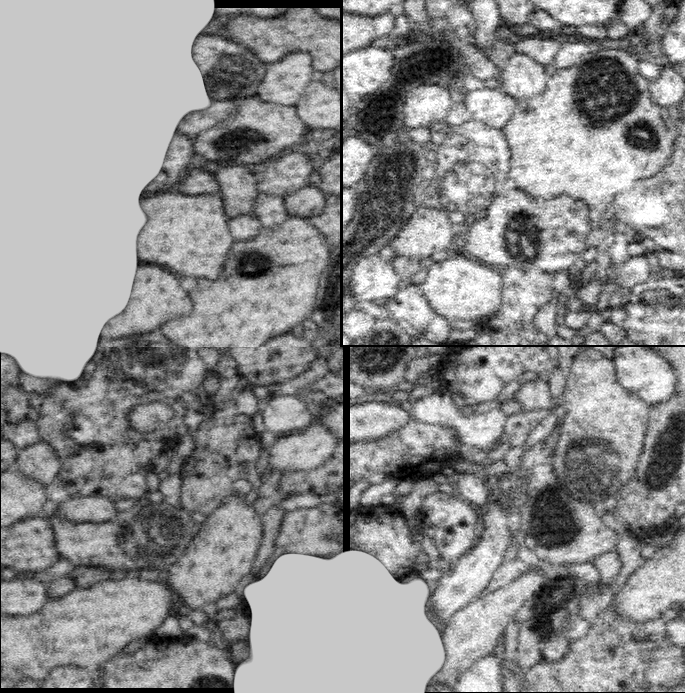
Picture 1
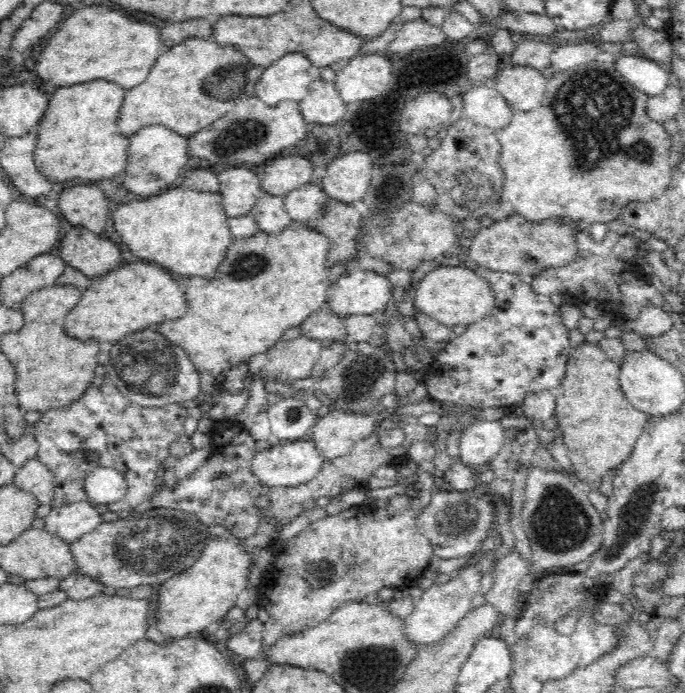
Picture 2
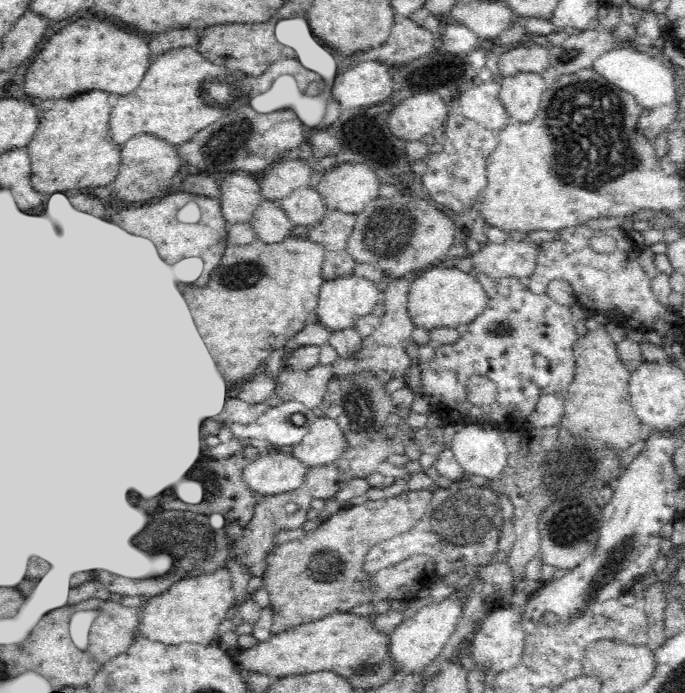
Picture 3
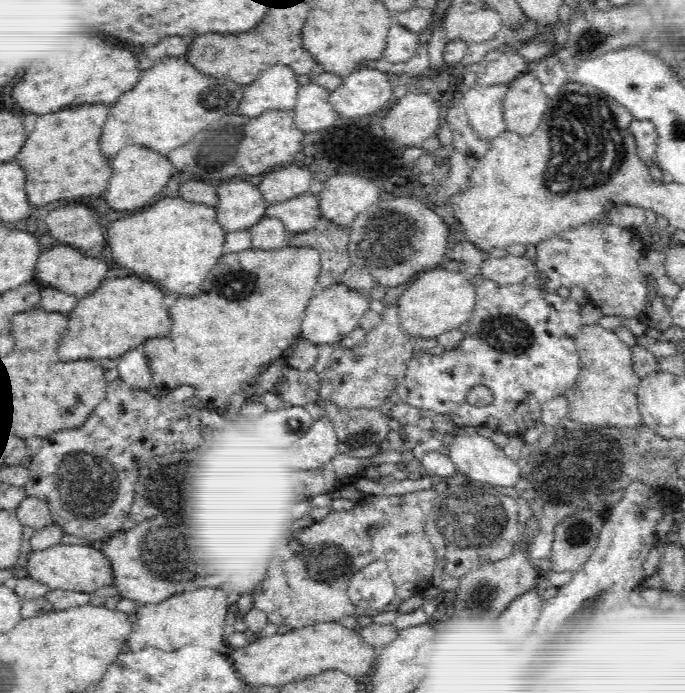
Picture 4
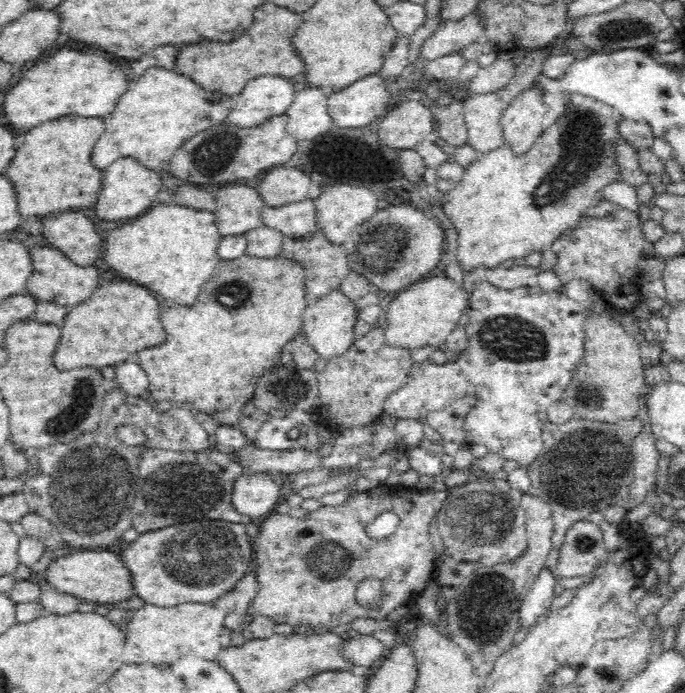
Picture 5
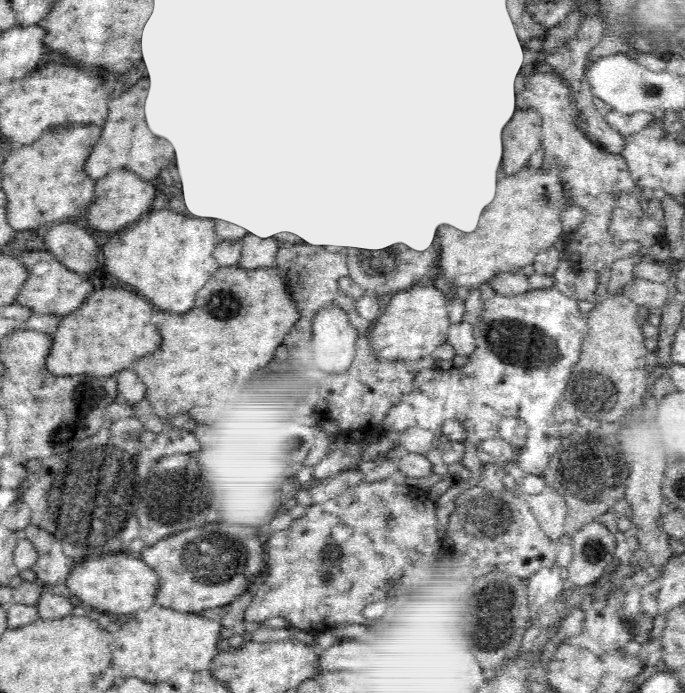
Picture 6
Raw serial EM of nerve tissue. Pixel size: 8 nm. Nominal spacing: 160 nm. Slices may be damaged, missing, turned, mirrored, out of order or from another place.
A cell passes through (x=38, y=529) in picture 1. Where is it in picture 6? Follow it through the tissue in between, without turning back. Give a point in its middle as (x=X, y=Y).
(x=117, y=584)

